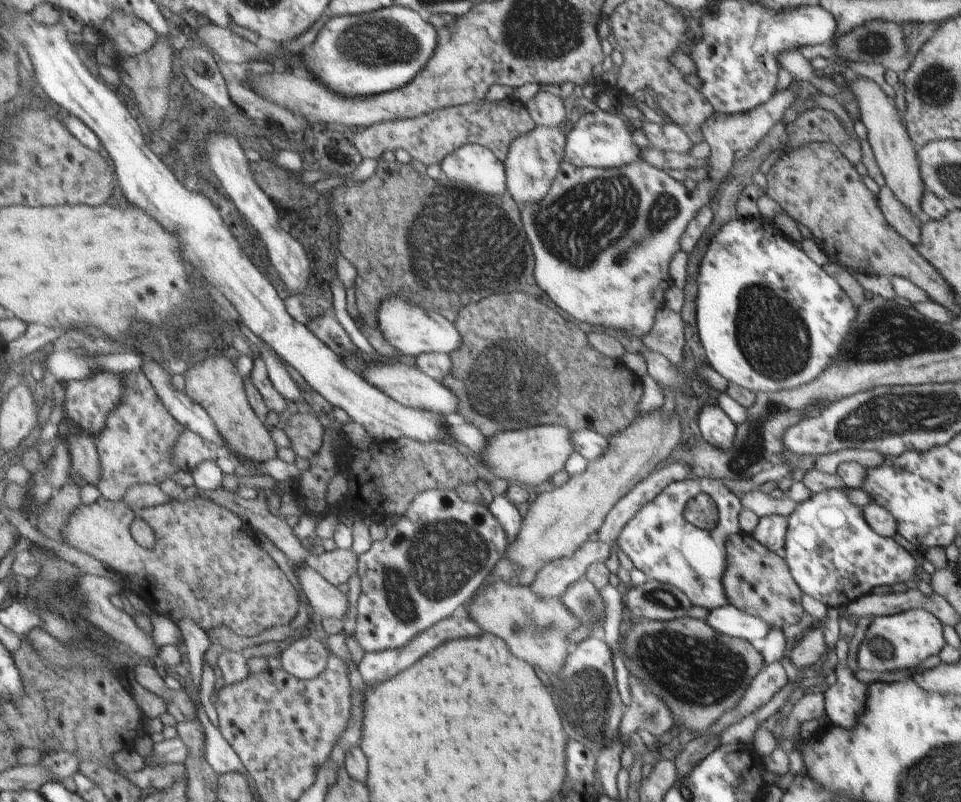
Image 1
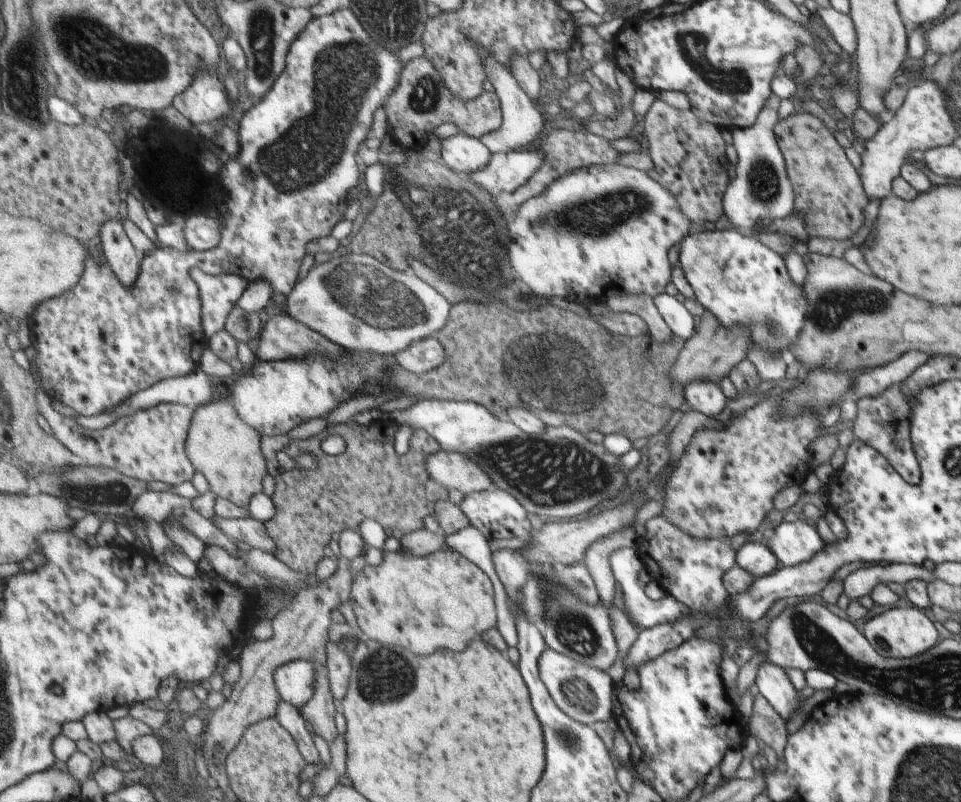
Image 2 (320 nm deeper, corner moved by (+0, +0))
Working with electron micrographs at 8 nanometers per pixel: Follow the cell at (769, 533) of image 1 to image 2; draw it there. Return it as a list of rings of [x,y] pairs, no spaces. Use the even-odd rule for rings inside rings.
[[[759,542],[745,543],[736,552],[736,564],[752,574],[754,578],[772,574],[777,566],[778,558],[768,546]]]

